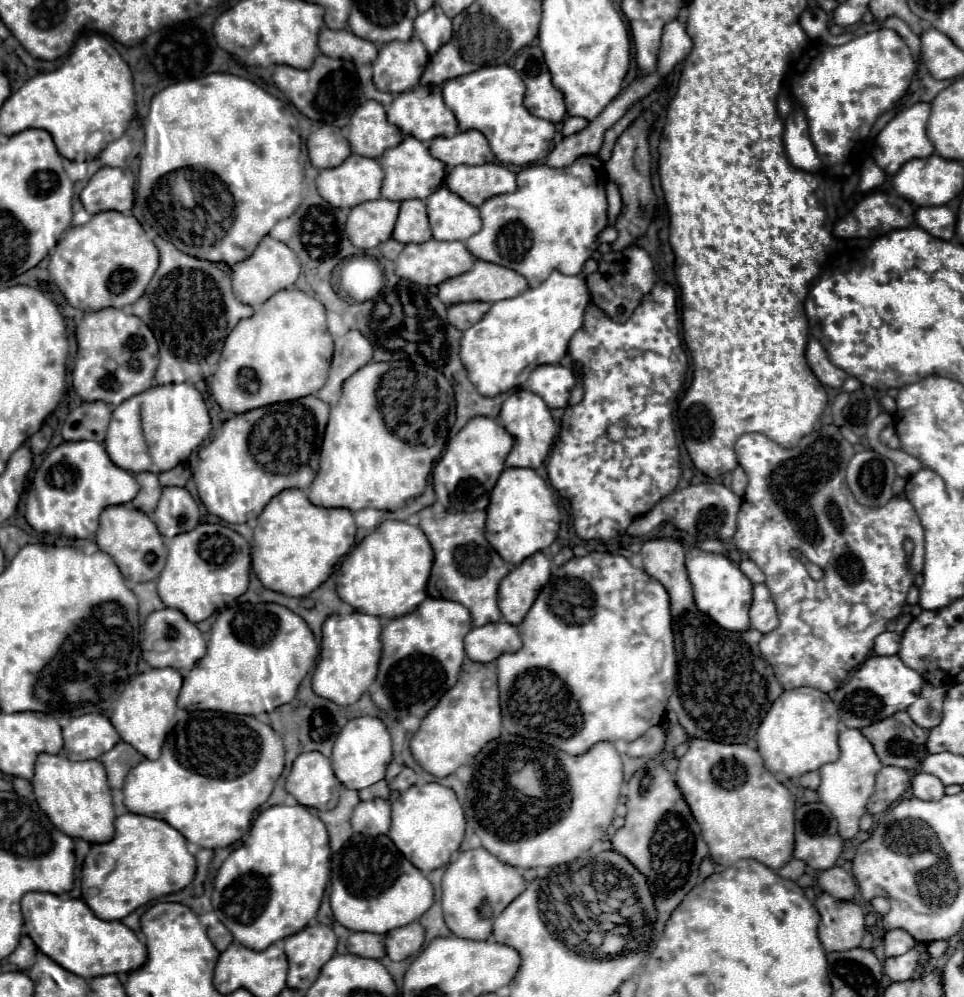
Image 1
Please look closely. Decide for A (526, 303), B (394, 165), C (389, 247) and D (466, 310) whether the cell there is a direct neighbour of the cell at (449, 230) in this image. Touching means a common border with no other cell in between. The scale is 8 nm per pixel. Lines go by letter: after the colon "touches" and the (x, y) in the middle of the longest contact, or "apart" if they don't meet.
A: apart
B: touches (434, 191)
C: apart
D: apart

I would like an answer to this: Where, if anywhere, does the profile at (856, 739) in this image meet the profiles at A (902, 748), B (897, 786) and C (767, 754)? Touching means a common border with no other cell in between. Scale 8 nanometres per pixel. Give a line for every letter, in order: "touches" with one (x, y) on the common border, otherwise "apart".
A: touches (872, 746)
B: touches (873, 788)
C: touches (839, 751)

